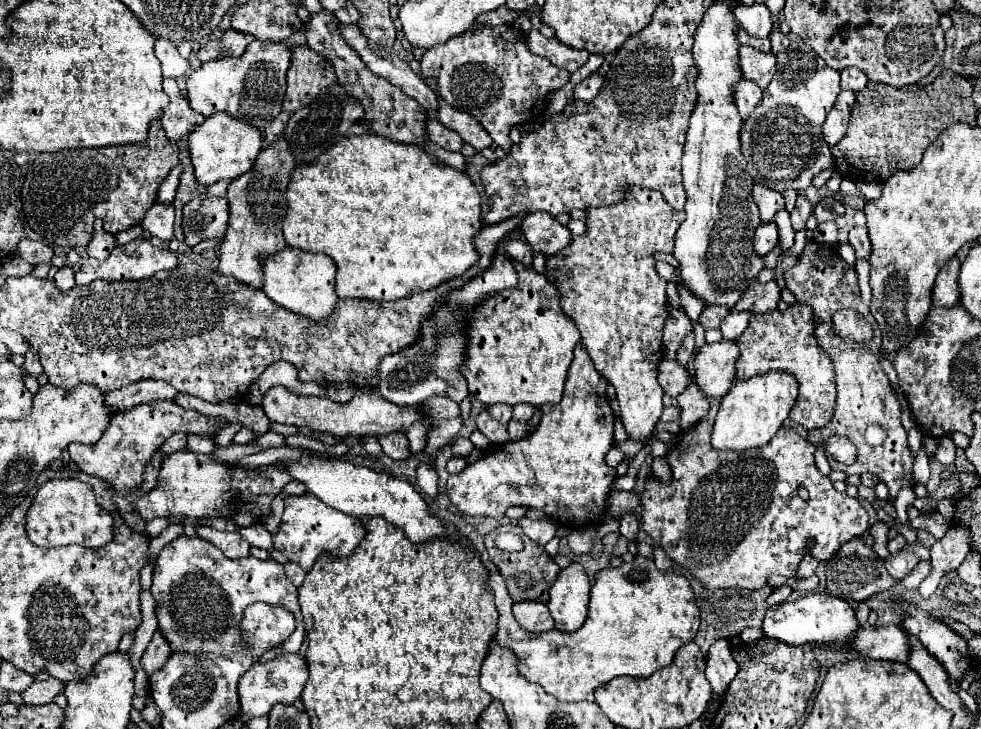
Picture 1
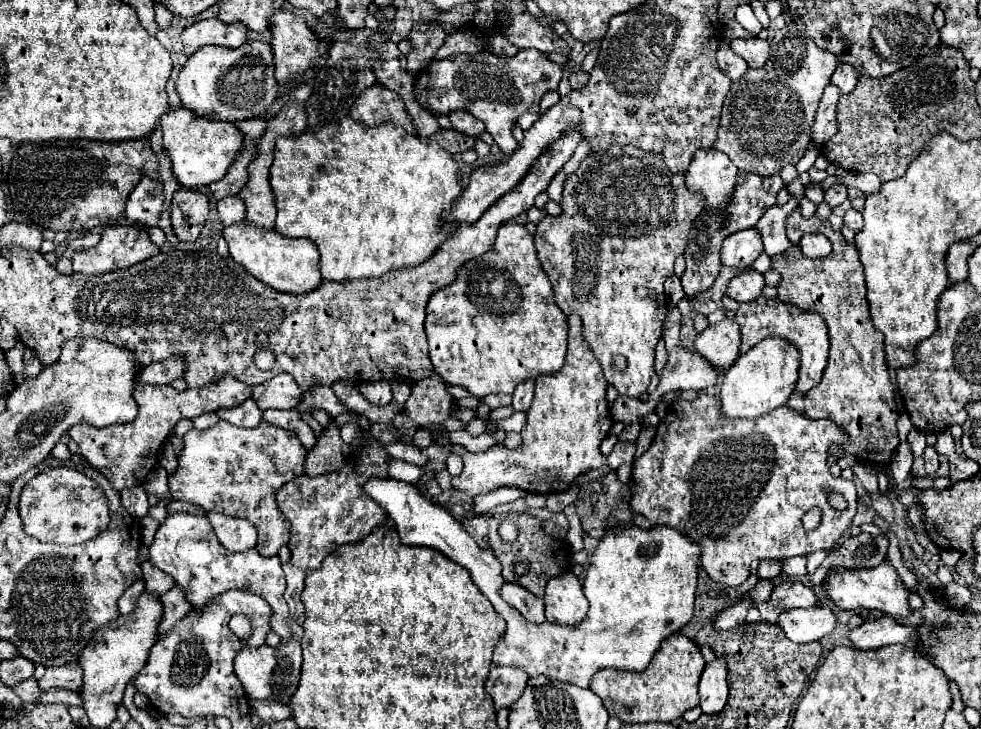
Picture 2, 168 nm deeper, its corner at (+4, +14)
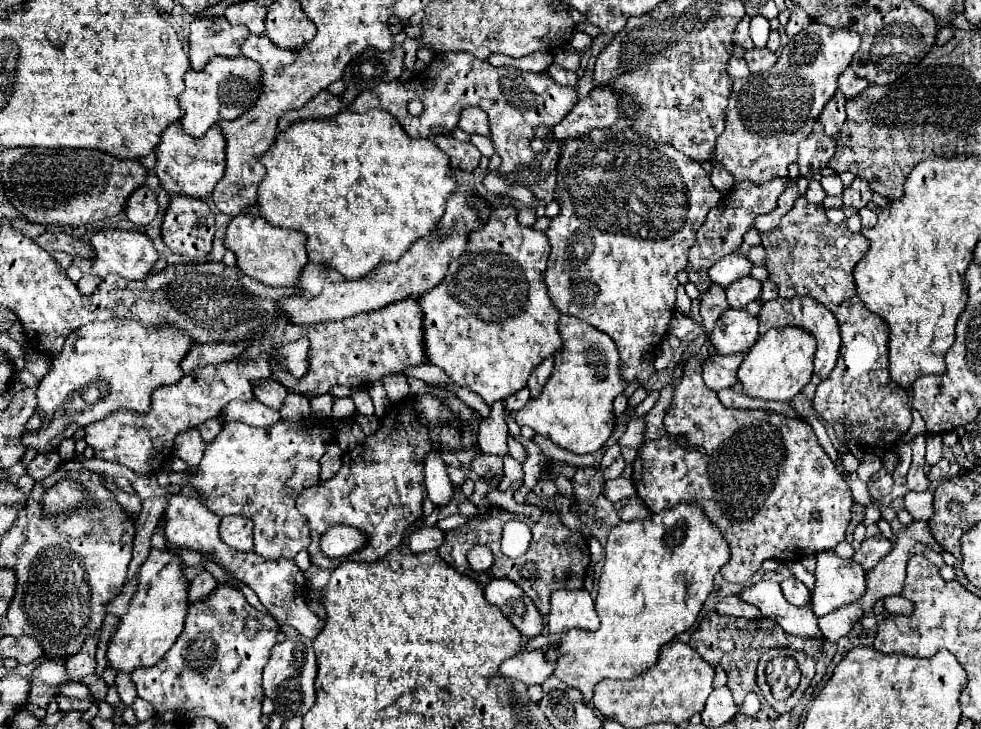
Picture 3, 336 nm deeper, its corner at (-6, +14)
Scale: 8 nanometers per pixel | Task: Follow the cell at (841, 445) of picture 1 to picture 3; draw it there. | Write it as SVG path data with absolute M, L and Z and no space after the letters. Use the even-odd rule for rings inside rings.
M691 355L683 363L683 377L677 379L673 401L663 417L667 435L657 441L645 441L637 451L631 479L639 499L651 513L659 513L681 501L699 505L717 523L731 547L733 555L721 567L721 575L731 583L747 583L765 559L801 561L807 555L835 549L837 543L845 541L853 497L847 481L837 473L833 461L819 445L811 425L805 419L791 419L763 409L727 409L717 393L703 383L701 367L705 361L707 357L703 355ZM679 437L685 437L691 449L681 447L677 443ZM815 511L819 519L813 517Z

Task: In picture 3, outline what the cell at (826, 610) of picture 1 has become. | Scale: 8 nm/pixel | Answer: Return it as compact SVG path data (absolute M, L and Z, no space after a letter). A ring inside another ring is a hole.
M789 577L781 583L781 591L785 595L785 599L791 603L791 605L797 605L797 607L803 607L803 605L809 605L809 597L811 593L807 591L807 587L795 579L795 577Z

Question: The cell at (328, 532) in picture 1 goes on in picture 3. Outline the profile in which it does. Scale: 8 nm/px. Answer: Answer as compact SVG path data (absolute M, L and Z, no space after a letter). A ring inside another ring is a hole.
M425 393L425 395L411 395L395 405L391 405L385 413L385 417L381 419L381 427L373 433L367 435L363 443L359 443L353 451L343 455L343 461L339 471L325 481L323 485L313 485L309 489L305 489L299 497L297 497L297 509L301 515L307 517L309 527L311 527L311 545L309 545L309 555L311 561L319 567L325 569L337 569L339 567L339 559L329 559L323 555L323 551L319 549L319 539L321 535L333 527L333 525L347 525L353 523L353 527L359 527L367 533L367 543L361 551L347 555L347 561L379 561L379 557L385 557L389 553L389 549L397 547L401 543L401 535L403 531L413 525L415 521L421 519L423 515L423 499L427 497L427 489L425 489L425 475L423 475L423 467L425 467L425 457L429 451L437 449L437 451L451 451L457 455L457 459L461 461L461 465L469 467L473 463L473 459L481 453L479 443L477 443L477 429L479 429L481 417L477 415L471 421L471 433L469 427L463 425L461 417L457 413L453 413L437 395Z

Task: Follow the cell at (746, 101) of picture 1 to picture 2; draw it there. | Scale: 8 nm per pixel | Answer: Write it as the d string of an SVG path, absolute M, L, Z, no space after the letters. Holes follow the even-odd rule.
M723 41L723 43L719 45L717 63L719 63L719 69L721 69L731 81L739 81L739 79L747 73L747 69L749 69L749 65L745 65L745 59L743 59L743 57L737 57L737 53L731 51L731 47L729 47L727 41Z

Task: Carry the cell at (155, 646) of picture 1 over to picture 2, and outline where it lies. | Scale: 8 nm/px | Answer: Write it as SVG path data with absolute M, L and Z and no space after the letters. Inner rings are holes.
M179 587L169 589L165 595L159 597L159 601L163 605L163 617L161 617L159 625L157 625L157 637L169 633L173 629L173 625L177 621L181 621L191 611L191 607L189 607L189 603L185 599L185 593Z

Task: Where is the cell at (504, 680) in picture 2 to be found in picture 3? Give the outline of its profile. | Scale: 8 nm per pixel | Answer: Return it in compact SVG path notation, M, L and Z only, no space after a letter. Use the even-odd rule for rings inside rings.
M523 649L501 665L501 673L509 675L517 681L523 681L527 687L543 683L555 671L555 665L545 661L545 657L543 657L545 651L547 649L533 649L533 651Z

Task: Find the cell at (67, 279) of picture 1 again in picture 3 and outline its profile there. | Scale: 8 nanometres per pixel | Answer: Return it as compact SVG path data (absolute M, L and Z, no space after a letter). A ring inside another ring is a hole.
M83 275L81 281L79 281L79 291L85 293L85 295L89 295L89 293L93 293L93 291L97 289L99 281L101 281L101 279L95 277L95 275Z

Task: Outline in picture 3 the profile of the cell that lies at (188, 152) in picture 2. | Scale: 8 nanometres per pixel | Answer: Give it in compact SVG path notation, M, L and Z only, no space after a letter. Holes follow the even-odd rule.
M173 123L161 133L155 157L155 175L167 193L205 199L213 193L217 181L225 171L225 137L217 125L207 129L207 133L199 139L187 137L181 129L181 123Z

